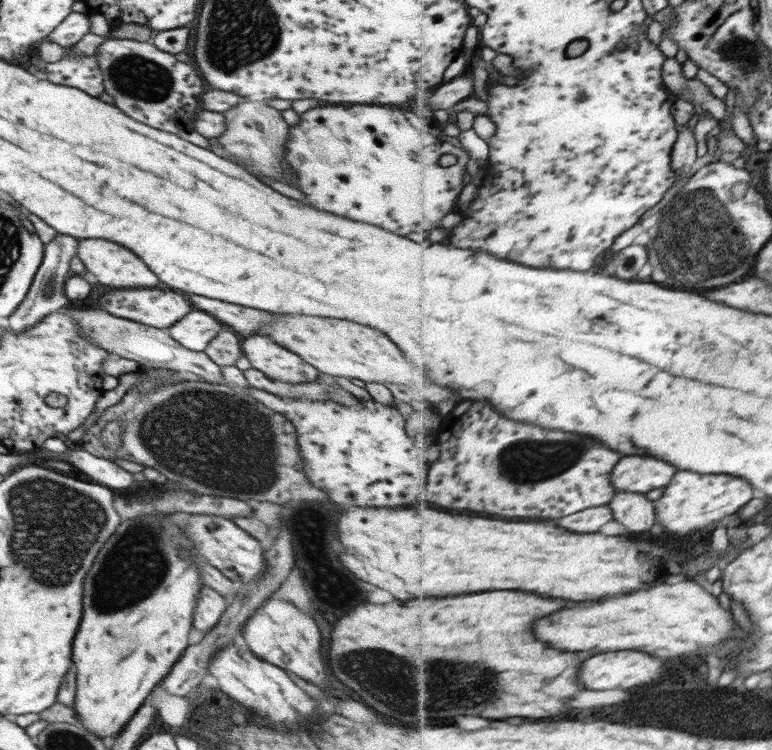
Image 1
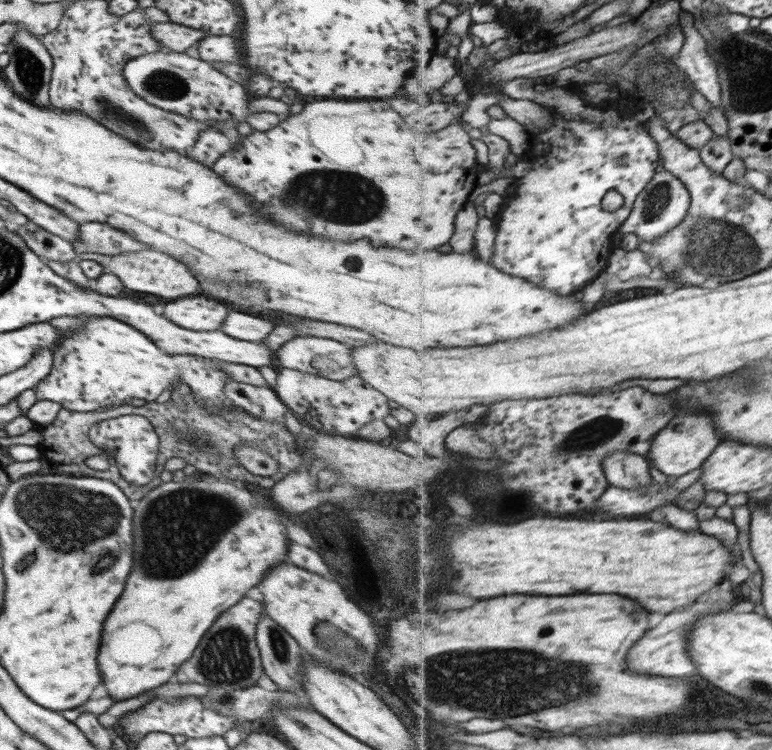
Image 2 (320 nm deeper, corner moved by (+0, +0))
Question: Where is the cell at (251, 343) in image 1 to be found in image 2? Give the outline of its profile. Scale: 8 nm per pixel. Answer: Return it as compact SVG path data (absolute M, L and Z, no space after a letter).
M297 336L282 344L275 352L274 368L276 370L279 368L295 369L301 372L313 373L329 380L345 380L356 374L356 368L352 365L350 347L330 338Z

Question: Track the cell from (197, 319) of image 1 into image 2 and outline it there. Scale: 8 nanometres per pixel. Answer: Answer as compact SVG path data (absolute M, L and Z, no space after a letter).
M229 310L220 330L231 338L259 343L273 330L273 323L236 310Z

